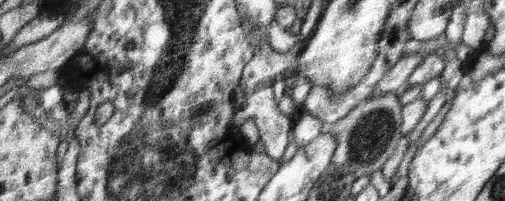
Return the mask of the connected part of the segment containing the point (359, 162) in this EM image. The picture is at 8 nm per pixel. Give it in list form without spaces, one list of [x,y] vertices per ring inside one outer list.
[[[381,93],[371,95],[353,110],[350,110],[341,120],[331,123],[322,123],[321,132],[334,134],[337,146],[331,162],[335,167],[347,167],[356,178],[372,175],[381,170],[398,142],[405,137],[400,131],[402,123],[402,106],[397,93]]]

